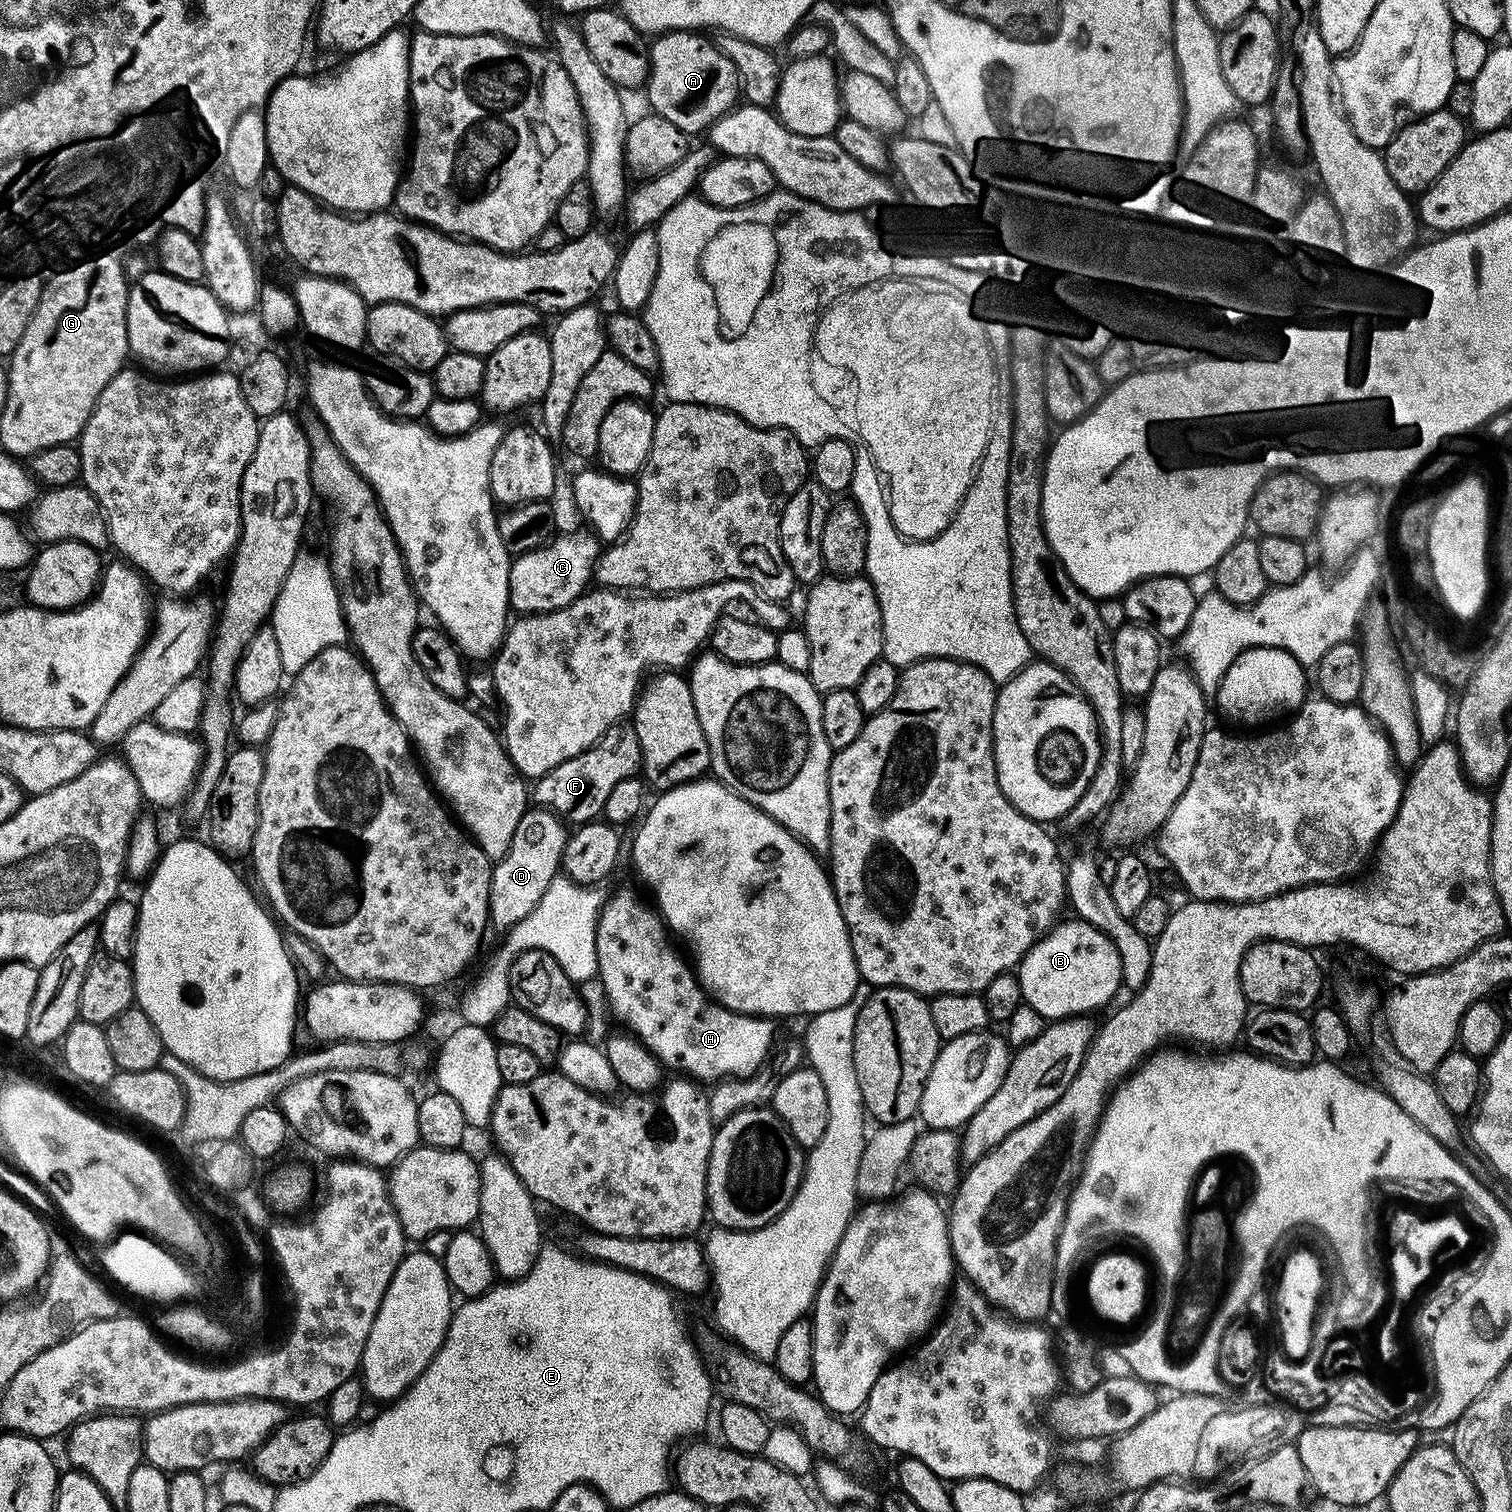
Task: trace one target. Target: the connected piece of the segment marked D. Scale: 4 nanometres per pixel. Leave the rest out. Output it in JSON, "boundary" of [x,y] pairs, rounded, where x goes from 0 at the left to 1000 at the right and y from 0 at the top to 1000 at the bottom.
{"boundary":[[[356,533],[347,536],[345,544],[343,544],[343,549],[340,549],[337,562],[331,569],[326,571],[324,581],[324,599],[348,598],[347,599],[353,599],[358,597],[362,587],[371,576],[372,561],[375,558],[376,552],[374,543],[366,537]]]}

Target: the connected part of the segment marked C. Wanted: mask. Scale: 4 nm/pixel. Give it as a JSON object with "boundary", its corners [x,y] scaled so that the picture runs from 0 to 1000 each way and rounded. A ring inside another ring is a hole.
{"boundary":[[[389,351],[370,354],[366,354],[360,362],[342,367],[339,370],[336,399],[339,405],[352,407],[354,405],[372,403],[386,394],[392,386],[394,372],[398,364],[397,358]]]}

